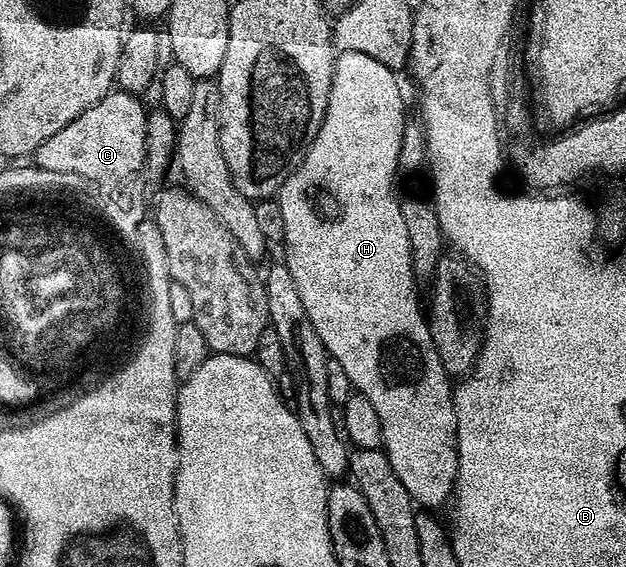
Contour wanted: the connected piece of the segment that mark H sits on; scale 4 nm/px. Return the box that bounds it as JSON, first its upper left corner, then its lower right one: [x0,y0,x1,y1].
[275,51,457,511]

